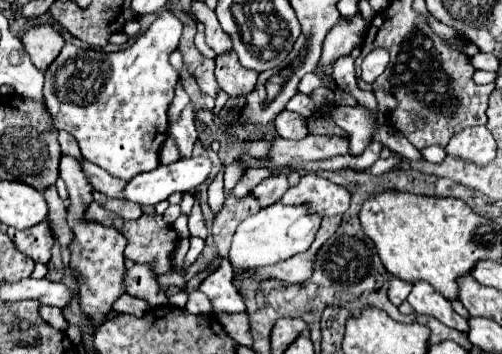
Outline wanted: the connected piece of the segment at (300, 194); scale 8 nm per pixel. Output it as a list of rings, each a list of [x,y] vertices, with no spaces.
[[[304,176],[300,178],[300,184],[290,188],[282,204],[290,206],[308,206],[310,214],[318,214],[320,218],[324,216],[338,216],[344,214],[350,206],[350,192],[346,188],[320,178],[320,176]]]

